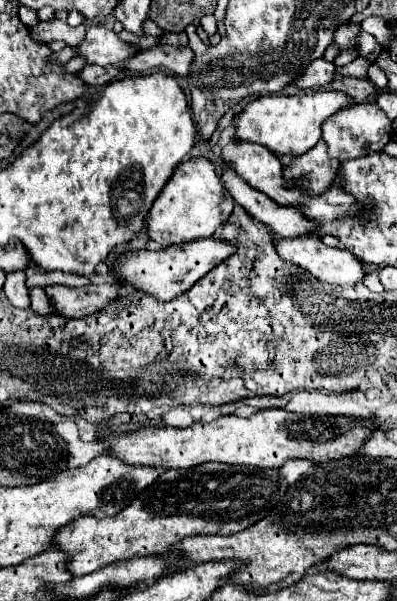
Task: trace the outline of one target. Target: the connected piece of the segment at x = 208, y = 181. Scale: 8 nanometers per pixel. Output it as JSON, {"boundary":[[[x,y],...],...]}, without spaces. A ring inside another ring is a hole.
{"boundary":[[[187,159],[177,165],[171,181],[163,187],[163,193],[155,199],[147,213],[147,233],[149,239],[159,245],[177,245],[185,241],[195,241],[201,237],[211,237],[219,225],[223,225],[233,211],[233,197],[221,185],[215,165],[209,159]]]}

